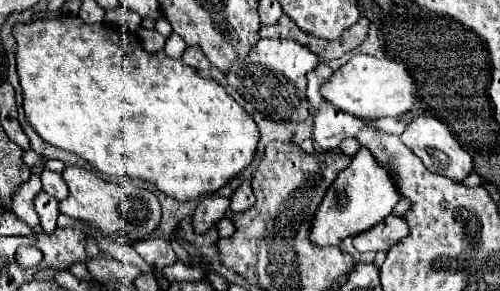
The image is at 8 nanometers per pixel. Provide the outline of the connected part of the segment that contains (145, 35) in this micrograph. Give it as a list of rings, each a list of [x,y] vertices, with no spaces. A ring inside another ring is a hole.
[[[140,26],[138,28],[138,36],[140,36],[140,42],[142,42],[142,48],[146,52],[150,52],[150,54],[154,54],[154,52],[158,52],[158,50],[164,48],[166,38],[162,34],[158,34],[156,30],[146,30],[144,26]]]

